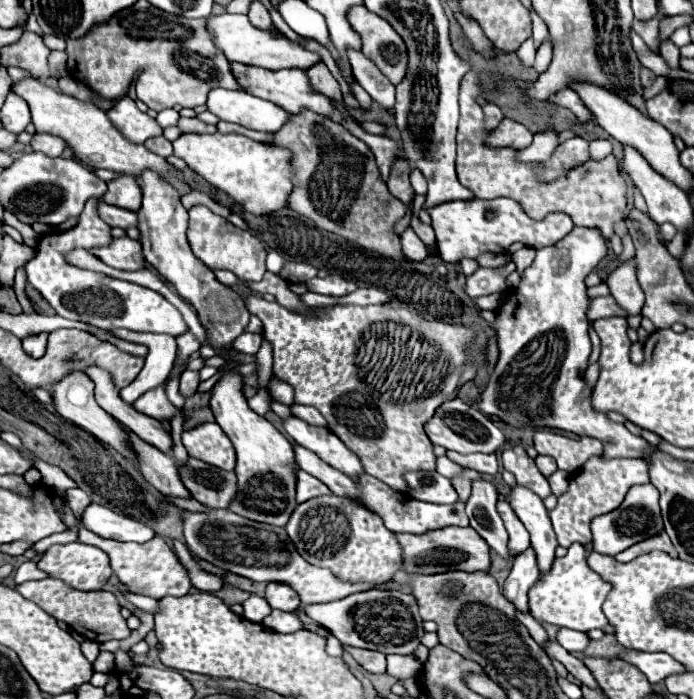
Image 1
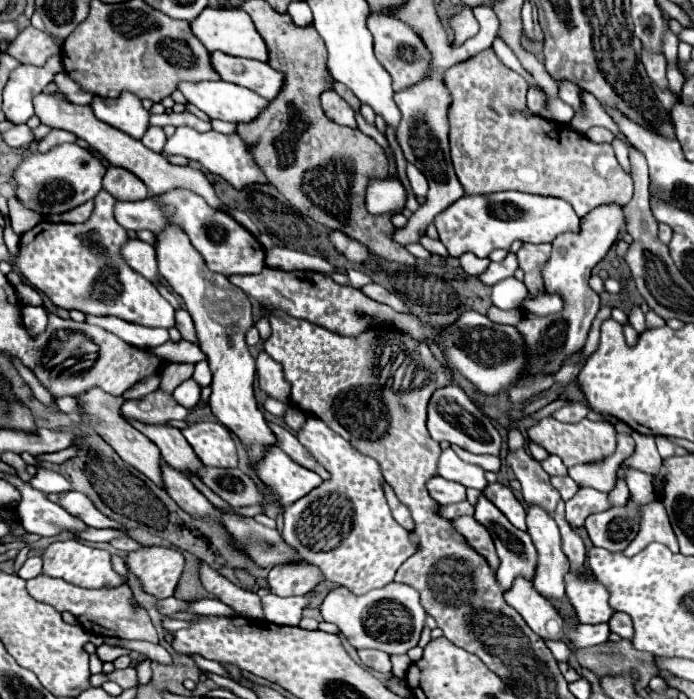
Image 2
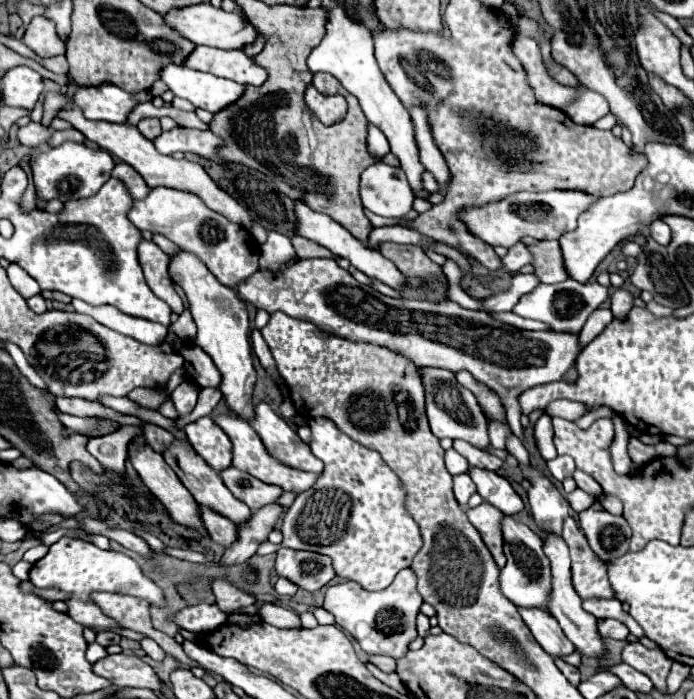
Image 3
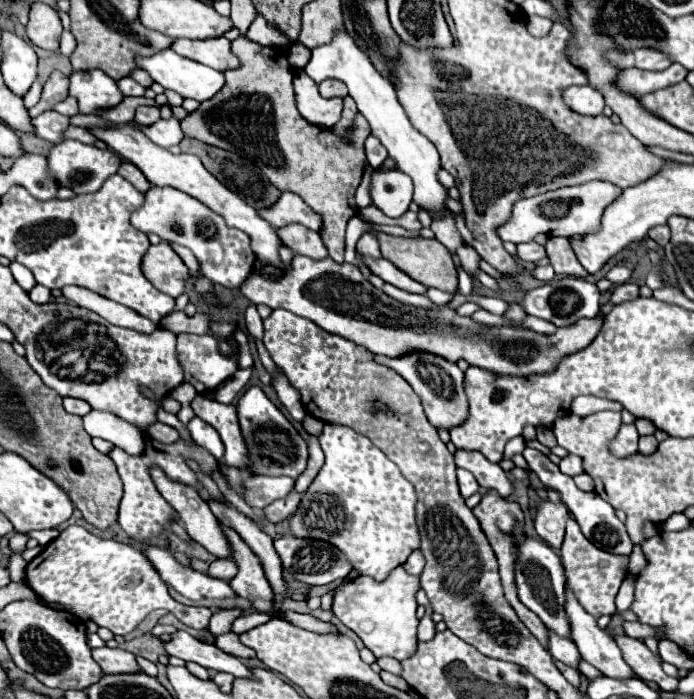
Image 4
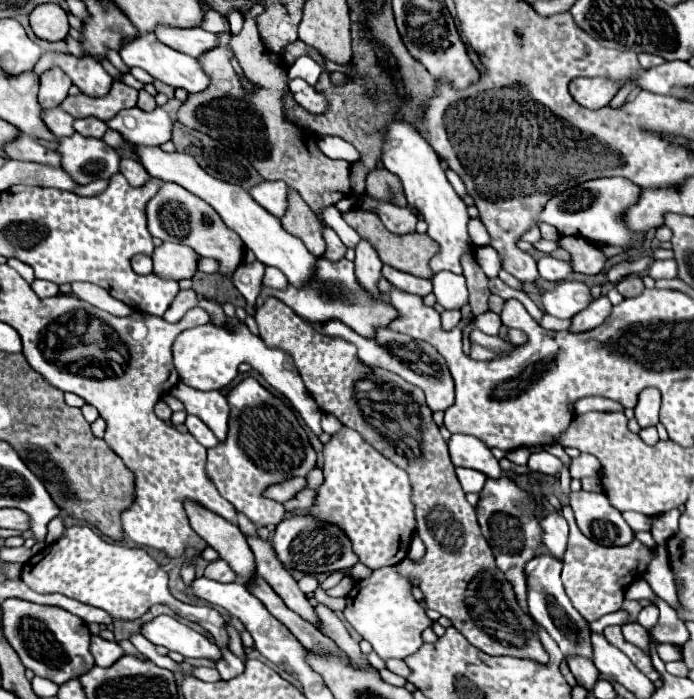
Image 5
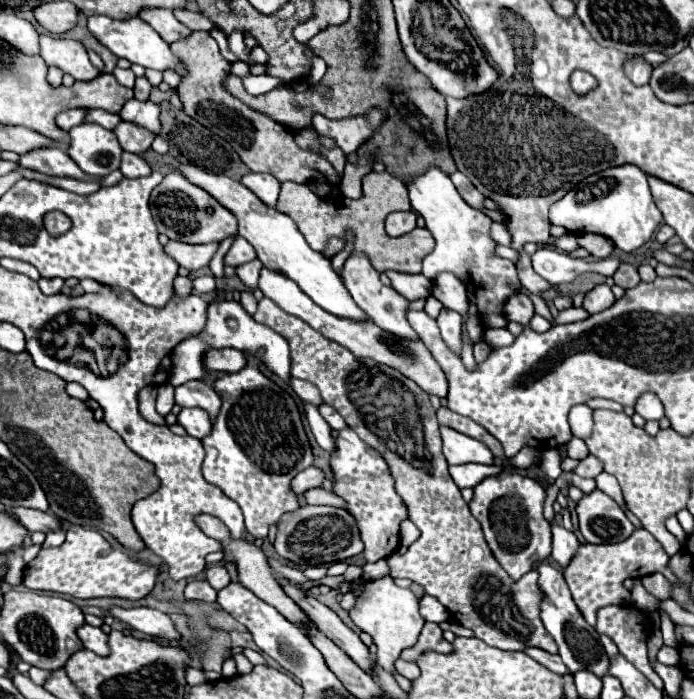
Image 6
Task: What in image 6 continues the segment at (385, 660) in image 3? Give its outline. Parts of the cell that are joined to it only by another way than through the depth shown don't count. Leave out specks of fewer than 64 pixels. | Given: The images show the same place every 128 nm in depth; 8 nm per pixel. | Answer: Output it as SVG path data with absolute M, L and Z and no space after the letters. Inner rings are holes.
M398 660L396 662L396 670L406 676L408 680L416 680L420 676L420 668L416 662L406 662L406 660Z

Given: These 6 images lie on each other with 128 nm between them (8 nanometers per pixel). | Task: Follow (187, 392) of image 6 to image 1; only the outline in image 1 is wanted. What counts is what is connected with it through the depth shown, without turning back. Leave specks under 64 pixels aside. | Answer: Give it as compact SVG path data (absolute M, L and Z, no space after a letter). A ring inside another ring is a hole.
M298 468L296 470L296 502L300 504L300 502L306 502L306 500L322 496L322 494L330 494L328 486Z

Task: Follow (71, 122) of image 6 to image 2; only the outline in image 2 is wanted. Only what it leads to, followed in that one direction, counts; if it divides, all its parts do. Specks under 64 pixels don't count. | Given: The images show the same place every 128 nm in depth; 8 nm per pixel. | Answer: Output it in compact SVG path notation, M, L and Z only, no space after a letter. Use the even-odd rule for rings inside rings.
M20 124L20 126L14 126L12 130L4 132L2 136L4 136L6 144L8 144L8 146L14 146L14 148L20 148L20 146L26 146L26 144L30 144L30 142L34 140L34 134L32 134L32 128L30 128L30 126L26 126L26 124Z

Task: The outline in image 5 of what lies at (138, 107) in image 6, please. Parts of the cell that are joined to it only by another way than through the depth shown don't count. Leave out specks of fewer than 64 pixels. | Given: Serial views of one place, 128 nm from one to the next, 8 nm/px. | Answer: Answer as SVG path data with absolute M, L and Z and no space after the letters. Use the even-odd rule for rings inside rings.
M136 106L120 110L118 116L108 120L108 128L118 130L136 146L160 146L172 136L172 118L162 108L144 112Z

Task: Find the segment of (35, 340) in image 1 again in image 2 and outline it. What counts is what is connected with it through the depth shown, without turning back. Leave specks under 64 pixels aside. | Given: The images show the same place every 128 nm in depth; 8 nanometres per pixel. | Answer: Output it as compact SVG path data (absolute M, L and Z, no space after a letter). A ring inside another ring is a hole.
M24 306L22 308L22 316L24 316L24 324L30 330L30 334L40 334L46 328L46 316L48 312L42 306Z

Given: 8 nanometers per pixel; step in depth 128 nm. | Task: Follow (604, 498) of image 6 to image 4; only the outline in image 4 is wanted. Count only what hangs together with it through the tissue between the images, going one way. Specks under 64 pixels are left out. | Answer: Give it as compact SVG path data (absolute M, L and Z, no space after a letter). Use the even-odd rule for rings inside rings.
M524 448L522 456L526 458L530 470L536 472L536 476L540 478L540 482L542 482L546 488L552 488L552 490L556 490L556 492L560 494L562 502L568 506L568 510L570 510L572 516L576 518L582 534L584 534L594 546L598 546L598 548L602 548L602 550L606 550L606 552L612 552L612 554L630 554L630 552L632 552L632 540L630 540L630 536L628 536L628 532L626 532L626 526L618 520L614 508L612 508L608 502L604 502L596 492L578 490L576 484L574 484L574 480L572 480L570 476L564 476L564 474L560 472L560 468L556 468L556 464L550 462L550 458L548 458L546 454L542 454L540 450L536 450L536 448Z

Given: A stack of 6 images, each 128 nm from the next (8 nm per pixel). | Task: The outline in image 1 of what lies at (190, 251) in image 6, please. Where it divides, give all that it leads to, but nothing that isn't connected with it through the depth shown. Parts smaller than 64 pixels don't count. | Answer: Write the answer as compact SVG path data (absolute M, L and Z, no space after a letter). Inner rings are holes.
M128 236L124 238L116 238L110 246L106 248L96 248L92 250L92 254L96 254L102 262L106 262L112 268L118 270L142 270L146 268L146 260L140 248L138 240L132 240ZM192 330L180 334L180 336L176 338L176 342L178 342L178 352L180 352L182 358L190 356L192 352L196 352L196 350L200 348L200 344L196 344L196 336L192 336Z

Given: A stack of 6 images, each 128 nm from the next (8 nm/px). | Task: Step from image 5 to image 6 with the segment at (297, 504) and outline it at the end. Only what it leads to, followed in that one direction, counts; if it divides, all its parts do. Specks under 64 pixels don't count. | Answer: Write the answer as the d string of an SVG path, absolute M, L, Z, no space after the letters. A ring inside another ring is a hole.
M312 488L304 494L308 504L328 504L328 506L338 506L338 508L346 508L344 500L340 500L340 496L336 496L332 490L324 490L324 488Z

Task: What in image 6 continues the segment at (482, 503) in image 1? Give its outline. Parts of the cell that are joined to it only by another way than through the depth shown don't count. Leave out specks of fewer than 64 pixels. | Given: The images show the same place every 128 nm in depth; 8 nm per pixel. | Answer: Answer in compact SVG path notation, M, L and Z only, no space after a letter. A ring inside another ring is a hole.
M548 562L540 564L538 566L538 572L540 572L540 588L544 590L544 604L542 604L542 622L546 626L546 630L552 634L552 638L556 640L558 644L558 654L562 658L562 662L566 664L566 668L576 674L580 670L588 670L592 674L596 674L598 678L606 676L608 674L608 658L602 650L602 642L600 642L600 636L598 632L584 620L584 616L578 612L572 596L570 596L570 590L568 590L568 584L562 576L560 570L552 568Z

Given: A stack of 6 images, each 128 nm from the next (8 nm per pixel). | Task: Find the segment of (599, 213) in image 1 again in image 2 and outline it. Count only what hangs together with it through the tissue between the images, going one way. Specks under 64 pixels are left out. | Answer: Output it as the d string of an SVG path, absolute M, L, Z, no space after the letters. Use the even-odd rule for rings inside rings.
M492 48L454 64L444 74L444 84L452 96L450 122L452 122L452 164L464 188L464 194L494 194L502 190L518 190L540 196L558 196L568 200L576 214L582 218L592 208L608 202L628 204L634 192L630 174L618 164L610 144L596 144L584 134L572 130L568 124L546 120L536 114L526 114L526 80L504 66Z

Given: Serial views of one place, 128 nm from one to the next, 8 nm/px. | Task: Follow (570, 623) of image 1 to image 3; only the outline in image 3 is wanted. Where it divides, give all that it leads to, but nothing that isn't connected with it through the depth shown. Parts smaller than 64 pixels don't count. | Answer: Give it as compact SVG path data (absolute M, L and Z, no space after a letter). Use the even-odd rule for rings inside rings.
M584 600L584 610L588 610L590 614L594 614L596 618L614 618L614 620L620 620L624 622L630 632L638 638L644 636L642 628L640 628L637 622L632 620L632 616L628 612L624 612L622 604L618 600Z

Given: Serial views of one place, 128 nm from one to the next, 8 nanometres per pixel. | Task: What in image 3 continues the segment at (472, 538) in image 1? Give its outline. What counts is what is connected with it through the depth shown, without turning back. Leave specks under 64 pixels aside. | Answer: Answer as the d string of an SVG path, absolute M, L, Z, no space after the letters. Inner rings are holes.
M482 502L476 508L468 508L466 514L468 514L468 520L478 528L482 540L486 542L486 546L492 552L498 568L502 570L504 562L506 562L506 556L504 556L504 550L502 550L504 538L502 538L502 528L500 528L504 514L488 502Z

